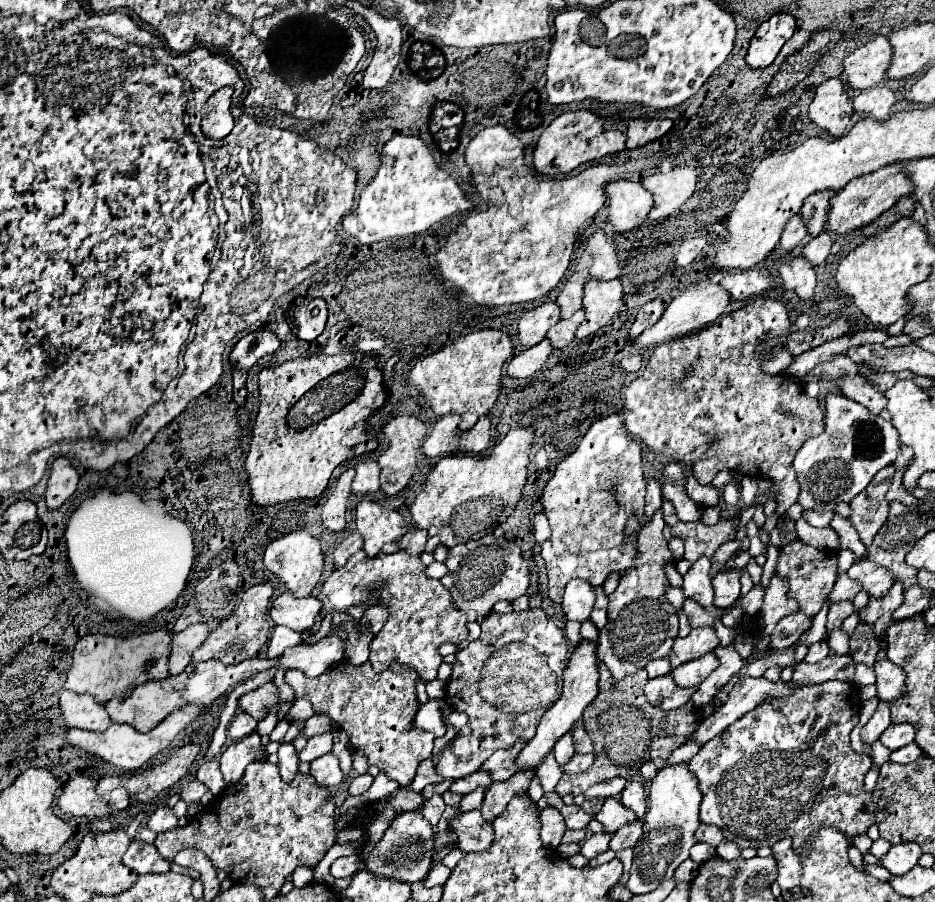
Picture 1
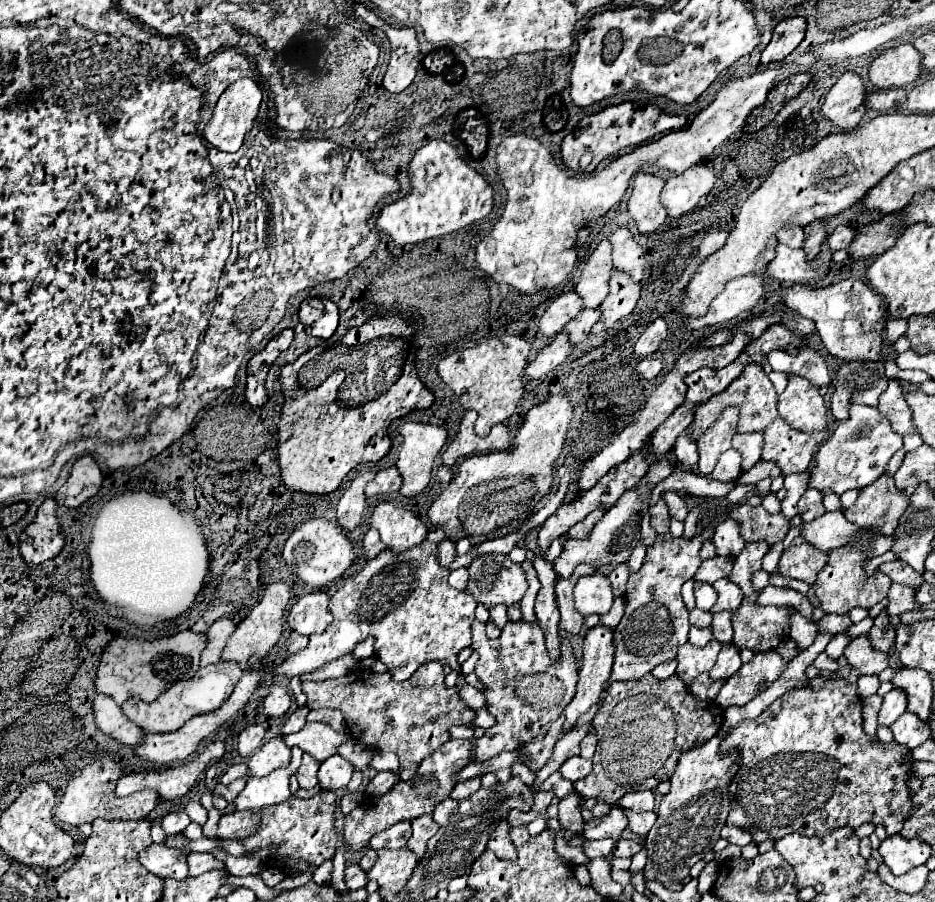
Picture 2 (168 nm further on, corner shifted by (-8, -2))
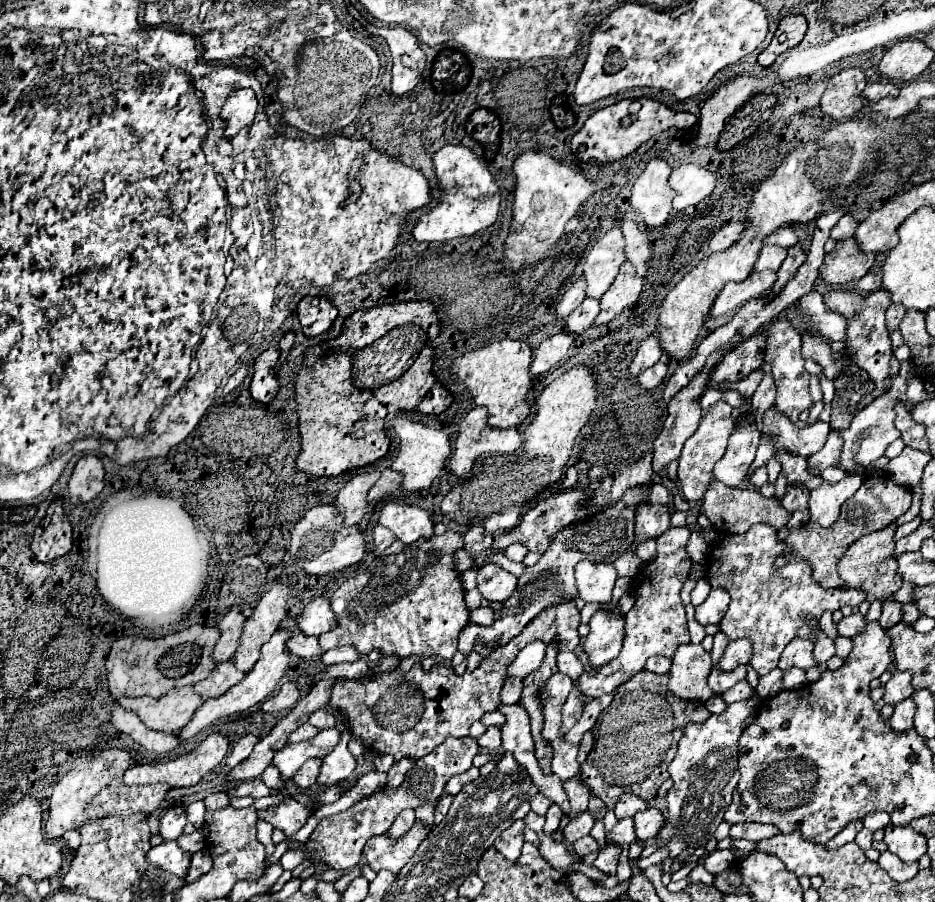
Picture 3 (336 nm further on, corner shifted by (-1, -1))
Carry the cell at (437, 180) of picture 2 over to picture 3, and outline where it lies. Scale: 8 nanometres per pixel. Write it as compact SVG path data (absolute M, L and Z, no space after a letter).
M444 145L432 155L432 165L442 189L442 199L434 209L428 209L416 221L412 229L412 237L416 241L448 241L456 237L466 237L490 227L496 221L500 205L498 185L494 183L486 165L480 163L468 147Z

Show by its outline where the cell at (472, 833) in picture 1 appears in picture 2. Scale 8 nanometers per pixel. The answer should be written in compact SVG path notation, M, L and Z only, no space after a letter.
M501 822L497 826L497 830L491 834L489 844L487 844L487 850L495 852L497 858L501 858L501 860L515 860L517 858L515 846L513 846L513 842L509 838L509 830L511 830L509 822Z

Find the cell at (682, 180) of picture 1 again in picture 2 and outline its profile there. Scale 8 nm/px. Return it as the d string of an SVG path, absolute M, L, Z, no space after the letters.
M697 164L683 174L671 176L661 192L661 202L669 212L669 218L679 218L691 212L697 202L707 196L715 186L715 174L705 164Z

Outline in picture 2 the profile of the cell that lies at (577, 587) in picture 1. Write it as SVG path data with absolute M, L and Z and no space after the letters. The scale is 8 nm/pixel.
M603 574L581 576L575 586L575 608L587 614L607 614L613 604L611 582Z

